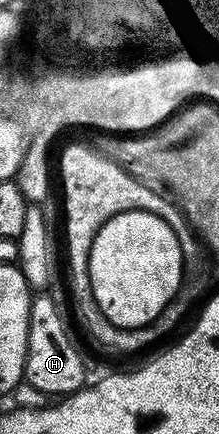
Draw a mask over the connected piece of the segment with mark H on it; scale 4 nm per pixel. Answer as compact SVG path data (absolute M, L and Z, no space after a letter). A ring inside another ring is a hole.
M47 294L36 295L29 307L28 356L24 379L52 396L68 396L84 387L87 380L85 366L78 350L69 342L58 308L51 297L43 295Z

